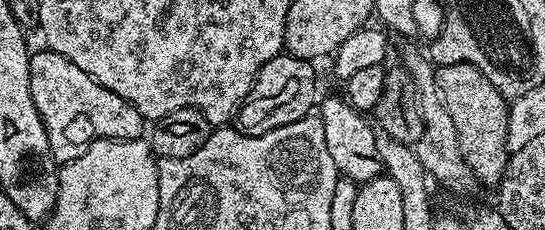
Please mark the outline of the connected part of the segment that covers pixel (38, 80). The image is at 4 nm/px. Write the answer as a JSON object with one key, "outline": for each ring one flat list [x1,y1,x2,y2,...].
{"outline":[[50,50,42,51,31,52,29,90,33,90,33,106,41,114,51,153,60,165,80,156,95,140,137,140,144,135,142,114,121,94,105,90,81,66,73,66,69,58]]}

